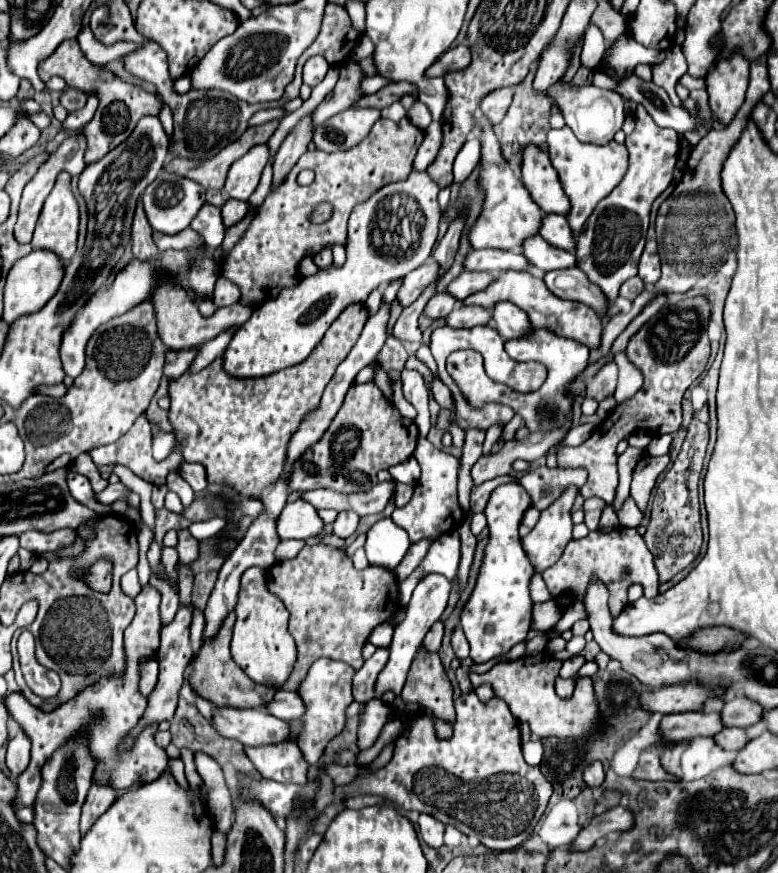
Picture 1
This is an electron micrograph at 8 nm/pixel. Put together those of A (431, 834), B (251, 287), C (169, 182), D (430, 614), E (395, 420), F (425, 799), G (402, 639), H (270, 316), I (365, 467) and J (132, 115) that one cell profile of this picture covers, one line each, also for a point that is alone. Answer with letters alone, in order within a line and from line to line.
A
B
C
D G
E I
F
H
J

